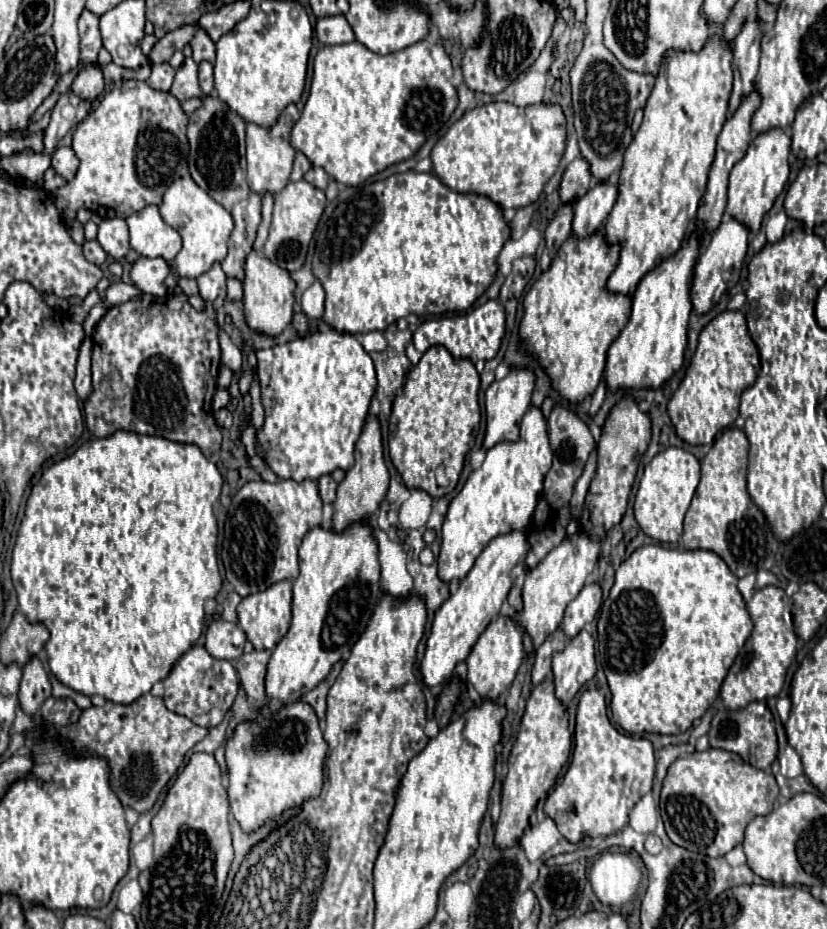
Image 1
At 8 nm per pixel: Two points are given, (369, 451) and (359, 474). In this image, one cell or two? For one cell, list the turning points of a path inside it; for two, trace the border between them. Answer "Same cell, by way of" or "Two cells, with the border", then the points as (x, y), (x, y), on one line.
Same cell, by way of (357, 468)

